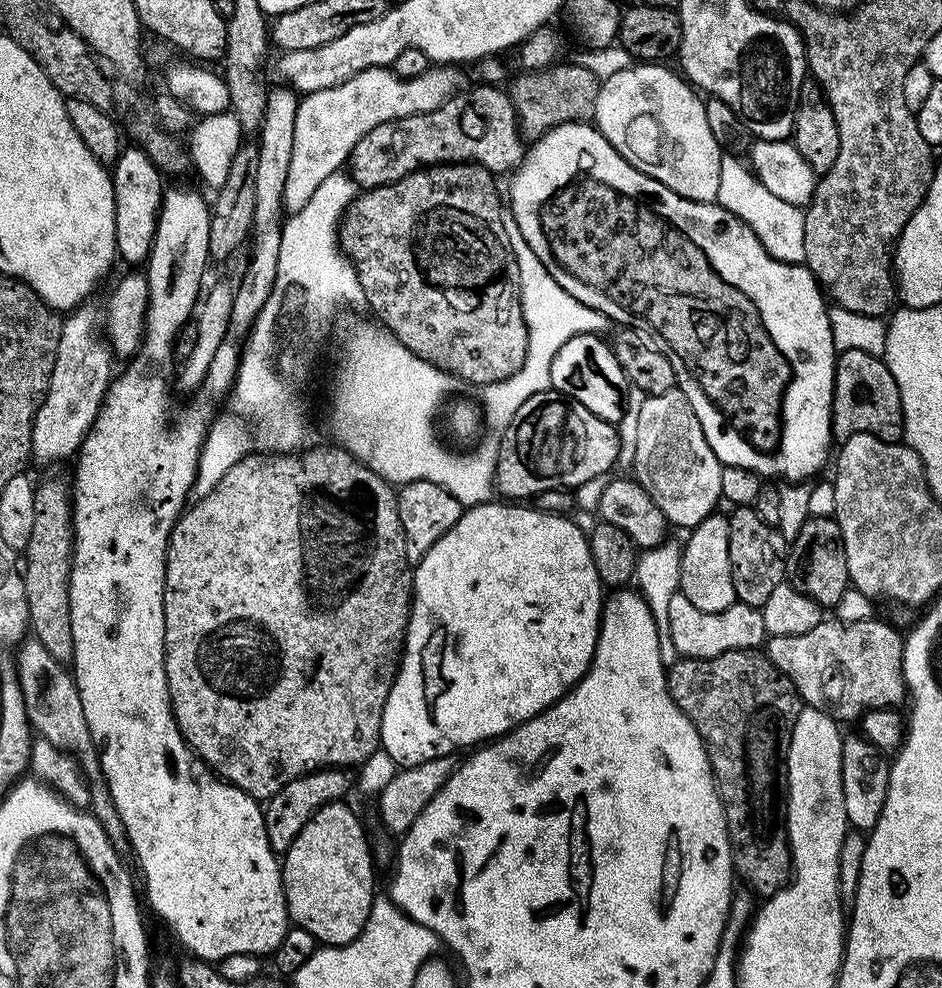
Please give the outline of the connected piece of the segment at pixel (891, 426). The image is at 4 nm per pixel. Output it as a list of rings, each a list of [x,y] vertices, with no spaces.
[[[850,349],[836,357],[832,395],[832,435],[837,441],[854,434],[870,434],[879,440],[899,444],[904,440],[904,411],[898,382],[881,357],[866,350]]]

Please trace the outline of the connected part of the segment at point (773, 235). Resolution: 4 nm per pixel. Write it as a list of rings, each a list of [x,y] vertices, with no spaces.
[[[724,154],[720,158],[718,170],[718,194],[715,203],[721,204],[730,214],[734,214],[766,246],[774,258],[787,264],[804,264],[804,214],[797,205],[782,202],[762,186],[762,182],[747,163],[744,164],[736,154]]]

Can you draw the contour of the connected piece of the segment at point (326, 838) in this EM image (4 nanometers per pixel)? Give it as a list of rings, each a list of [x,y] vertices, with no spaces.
[[[329,802],[324,804],[318,811],[310,817],[304,826],[302,826],[300,832],[294,838],[292,845],[289,846],[288,851],[283,853],[282,856],[282,875],[284,877],[284,901],[288,907],[289,921],[295,927],[302,930],[310,930],[310,934],[324,946],[331,946],[337,948],[343,944],[349,944],[358,938],[358,934],[368,925],[368,919],[370,918],[370,910],[372,909],[372,903],[377,900],[378,892],[376,892],[376,871],[378,871],[377,865],[374,863],[374,848],[373,845],[368,845],[368,836],[364,833],[364,828],[360,825],[360,820],[356,817],[356,812],[352,808],[347,808],[347,803],[344,802]]]

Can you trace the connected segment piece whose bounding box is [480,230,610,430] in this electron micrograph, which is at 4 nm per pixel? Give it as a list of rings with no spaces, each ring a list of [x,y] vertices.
[[[509,231],[510,246],[516,255],[518,262],[518,274],[520,275],[520,305],[524,321],[528,327],[528,349],[526,358],[520,364],[512,375],[504,380],[497,380],[494,384],[483,385],[480,400],[484,403],[482,406],[482,416],[492,428],[503,430],[508,427],[512,416],[526,402],[526,398],[535,392],[549,391],[552,379],[550,378],[550,366],[554,362],[554,354],[570,342],[570,338],[582,336],[585,334],[604,334],[604,331],[610,327],[608,317],[603,316],[598,310],[590,306],[580,304],[554,278],[550,278],[550,270],[538,262],[534,250],[526,246],[526,238],[518,231]]]

